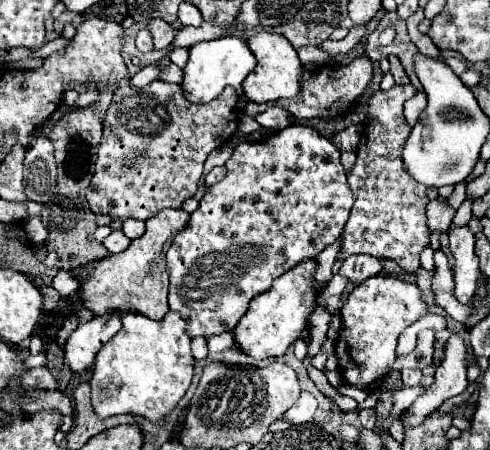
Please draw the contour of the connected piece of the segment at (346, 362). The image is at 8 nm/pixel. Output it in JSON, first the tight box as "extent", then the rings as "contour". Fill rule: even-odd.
{"extent":[336,274,428,390],"contour":[[[376,274],[370,280],[358,284],[348,294],[340,314],[342,328],[336,342],[336,354],[338,368],[342,370],[342,386],[356,386],[360,390],[368,390],[372,384],[386,378],[392,370],[390,366],[398,360],[398,336],[404,328],[414,324],[424,314],[428,314],[428,304],[418,284],[382,274]]]}

